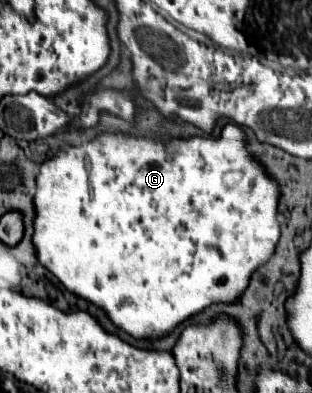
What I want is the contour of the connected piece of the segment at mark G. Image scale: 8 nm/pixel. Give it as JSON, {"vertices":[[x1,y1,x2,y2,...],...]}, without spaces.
{"vertices":[[228,123,222,131,220,139,214,137,192,137,188,141,152,141,152,139,138,139,128,135,100,135,94,141,84,143,82,147,68,147,66,151,58,151,50,161,42,163,38,173,38,189,34,195,36,205,36,219,34,219,34,247,38,251,40,263,54,273,60,283,90,303,102,307,112,323,136,339,142,337,158,337,168,333,178,323,188,319,190,315,202,311,206,305,214,301,234,301,244,293,244,287,254,269,264,265,272,253,274,245,280,237,280,227,276,221,278,213,278,185,272,181,260,163,250,155,244,145,244,133,238,125]]}

